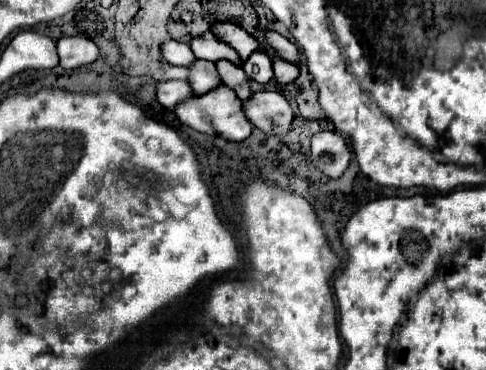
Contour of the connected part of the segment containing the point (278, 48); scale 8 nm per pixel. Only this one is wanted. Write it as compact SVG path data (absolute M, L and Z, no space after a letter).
M272 30L266 32L266 40L274 48L276 56L284 58L286 62L298 64L298 48L296 48L296 44L292 44L288 38L284 38L284 36L280 36L278 32L272 32Z

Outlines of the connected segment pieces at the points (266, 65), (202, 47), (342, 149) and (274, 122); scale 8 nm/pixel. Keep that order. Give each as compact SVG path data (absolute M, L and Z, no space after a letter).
M254 52L244 64L242 64L244 72L248 74L250 80L258 82L258 84L268 84L274 78L272 72L272 60L264 54L264 52Z
M206 32L206 34L198 36L198 38L194 38L194 40L190 42L190 48L192 48L192 52L194 52L198 58L202 58L202 60L210 60L210 62L230 60L230 62L236 64L236 66L240 64L238 52L236 52L230 44L226 44L226 42L222 42L220 38L216 38L212 32Z
M318 132L312 136L310 162L328 178L340 178L348 168L352 152L346 138L338 132Z
M276 90L254 92L250 100L244 100L244 112L256 128L270 136L284 136L292 128L292 106Z

